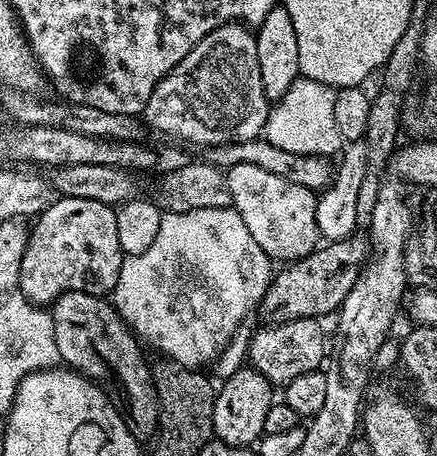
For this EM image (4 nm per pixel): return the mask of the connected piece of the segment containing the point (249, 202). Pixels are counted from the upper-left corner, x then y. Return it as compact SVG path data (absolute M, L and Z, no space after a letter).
M253 165L234 166L227 170L226 180L231 208L242 215L250 235L254 235L258 247L262 247L269 258L281 257L281 262L291 263L312 252L320 234L313 190Z

